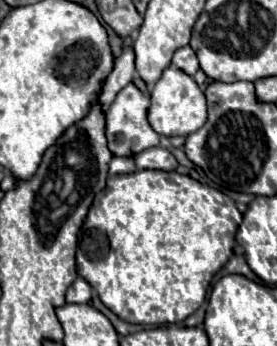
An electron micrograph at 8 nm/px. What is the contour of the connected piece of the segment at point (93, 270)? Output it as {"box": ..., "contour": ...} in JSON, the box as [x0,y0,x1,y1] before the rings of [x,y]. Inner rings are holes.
{"box":[77,170,241,326],"contour":[[[137,170],[133,174],[109,176],[105,190],[95,196],[81,228],[77,272],[121,320],[153,326],[175,324],[203,304],[211,278],[233,254],[239,224],[241,214],[229,196],[179,172]]]}

